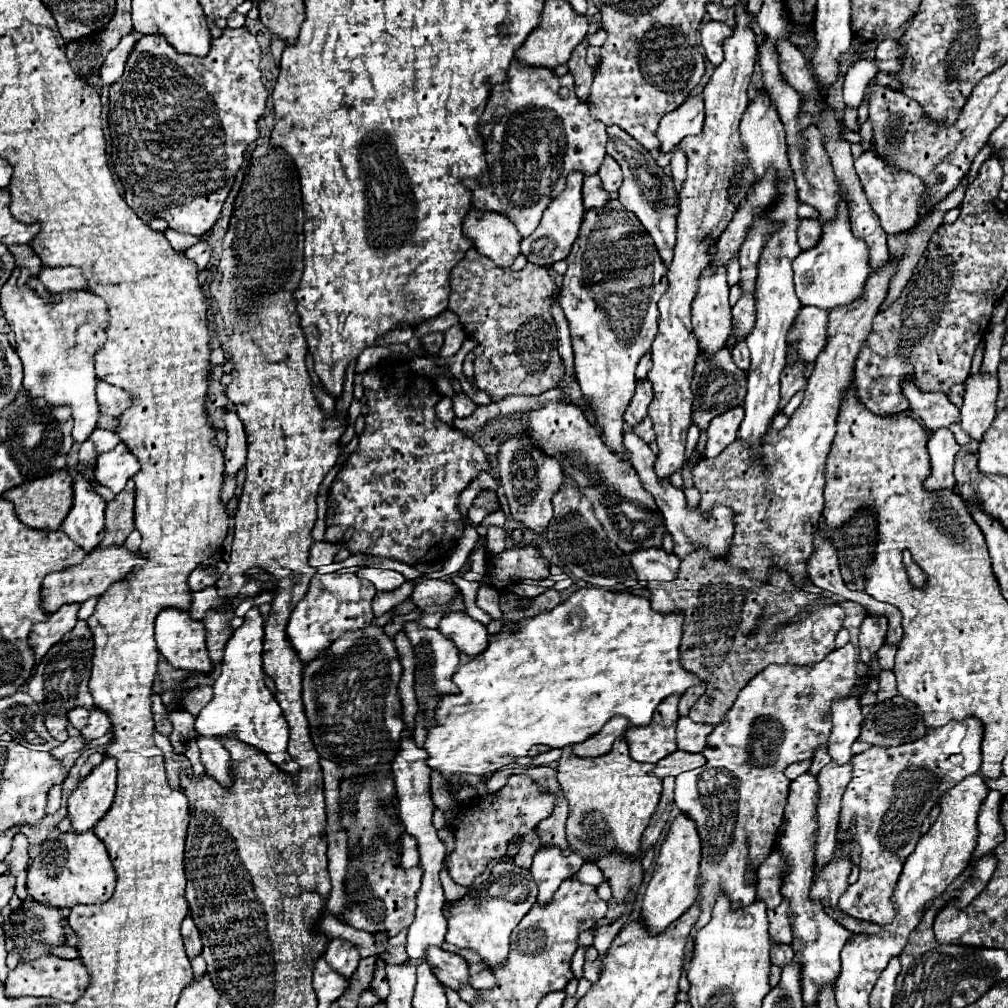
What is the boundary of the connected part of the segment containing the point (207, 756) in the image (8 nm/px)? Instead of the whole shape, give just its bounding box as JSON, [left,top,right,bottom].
[198,742,230,786]

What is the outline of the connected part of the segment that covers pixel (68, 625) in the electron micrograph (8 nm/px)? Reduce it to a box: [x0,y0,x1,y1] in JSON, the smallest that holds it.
[30,604,80,662]

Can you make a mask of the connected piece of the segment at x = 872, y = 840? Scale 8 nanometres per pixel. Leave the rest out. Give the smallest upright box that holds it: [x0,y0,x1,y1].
[836,718,982,924]

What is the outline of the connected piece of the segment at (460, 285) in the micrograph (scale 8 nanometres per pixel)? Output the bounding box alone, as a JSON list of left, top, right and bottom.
[450,248,564,402]

